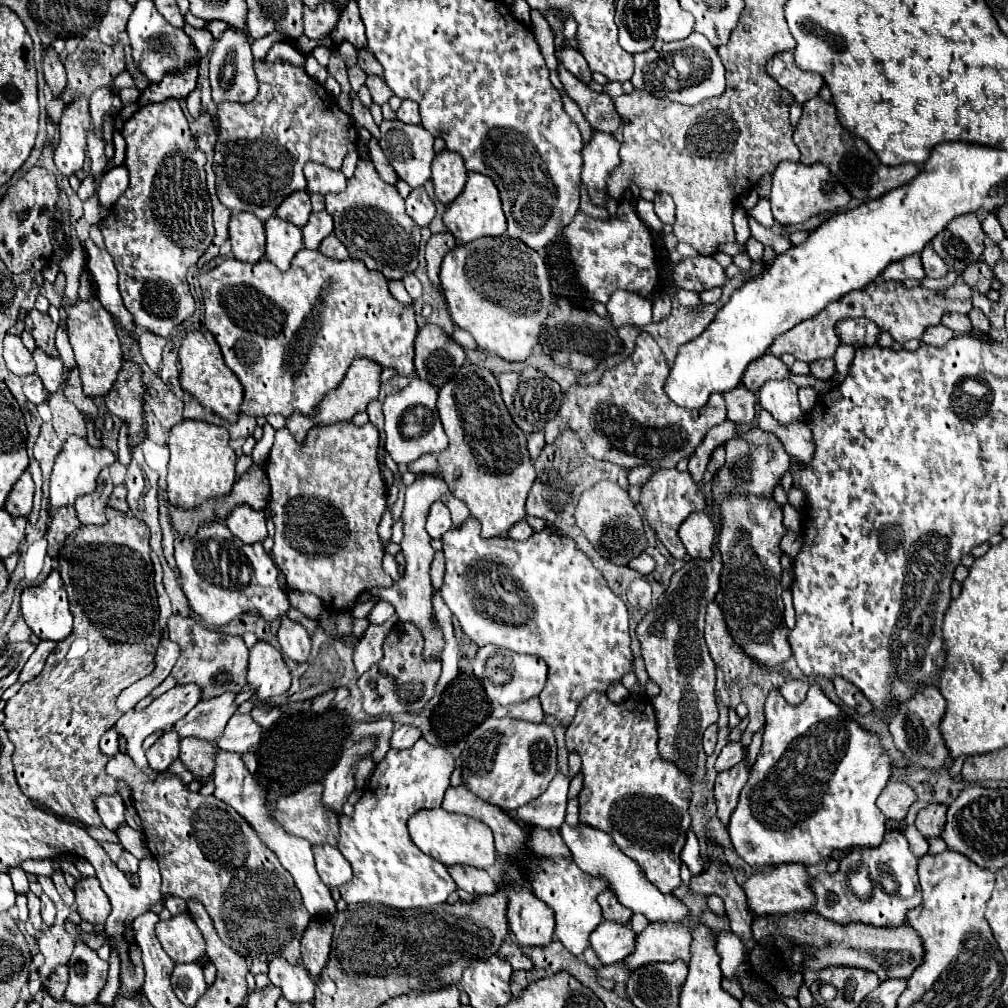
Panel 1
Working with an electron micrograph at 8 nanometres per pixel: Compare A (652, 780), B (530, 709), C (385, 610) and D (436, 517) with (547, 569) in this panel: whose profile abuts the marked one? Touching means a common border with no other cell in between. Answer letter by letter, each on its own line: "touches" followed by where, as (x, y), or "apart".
A: touches (580, 704)
B: touches (542, 708)
C: apart
D: touches (446, 531)

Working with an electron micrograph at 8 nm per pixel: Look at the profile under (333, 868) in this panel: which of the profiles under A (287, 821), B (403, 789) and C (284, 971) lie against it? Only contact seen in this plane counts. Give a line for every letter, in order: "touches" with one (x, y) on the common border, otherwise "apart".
A: touches (324, 844)
B: touches (348, 863)
C: apart

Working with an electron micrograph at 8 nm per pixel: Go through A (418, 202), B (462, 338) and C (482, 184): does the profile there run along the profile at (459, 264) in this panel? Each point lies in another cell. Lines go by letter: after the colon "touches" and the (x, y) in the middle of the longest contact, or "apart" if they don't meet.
A: apart
B: touches (468, 333)
C: touches (482, 237)

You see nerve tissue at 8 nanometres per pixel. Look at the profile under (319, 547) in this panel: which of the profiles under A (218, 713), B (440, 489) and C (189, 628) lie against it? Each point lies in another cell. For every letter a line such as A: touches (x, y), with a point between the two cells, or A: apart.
A: apart
B: touches (378, 586)
C: apart

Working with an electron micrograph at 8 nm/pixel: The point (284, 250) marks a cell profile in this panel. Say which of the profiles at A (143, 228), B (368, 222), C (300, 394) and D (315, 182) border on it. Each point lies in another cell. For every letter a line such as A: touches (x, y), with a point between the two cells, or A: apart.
A: apart
B: apart
C: touches (289, 265)
D: apart

